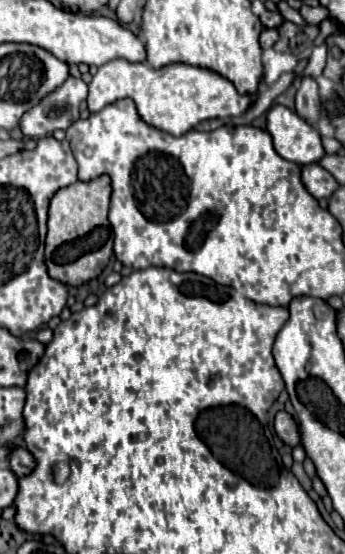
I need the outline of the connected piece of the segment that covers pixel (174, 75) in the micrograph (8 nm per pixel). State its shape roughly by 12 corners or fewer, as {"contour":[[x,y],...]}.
{"contour":[[122,58],[98,68],[88,108],[132,98],[172,136],[254,102],[224,76],[190,64]]}

